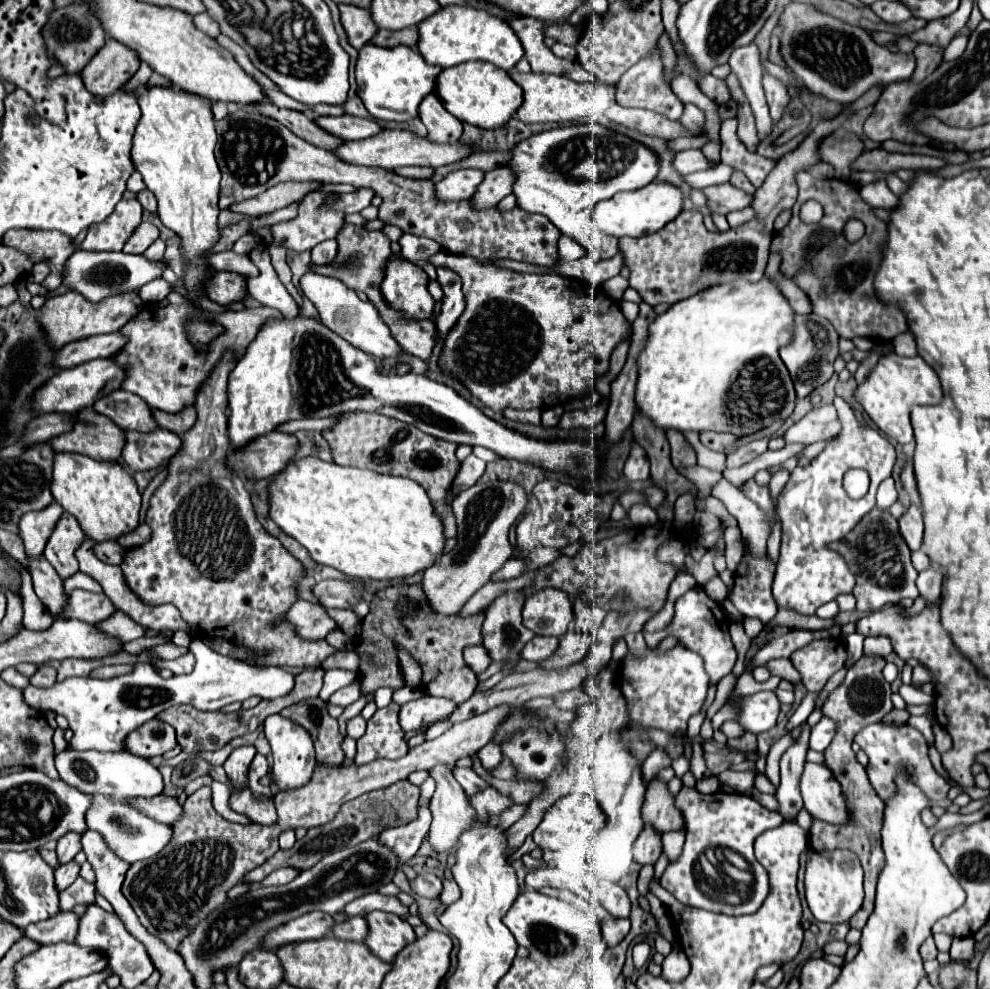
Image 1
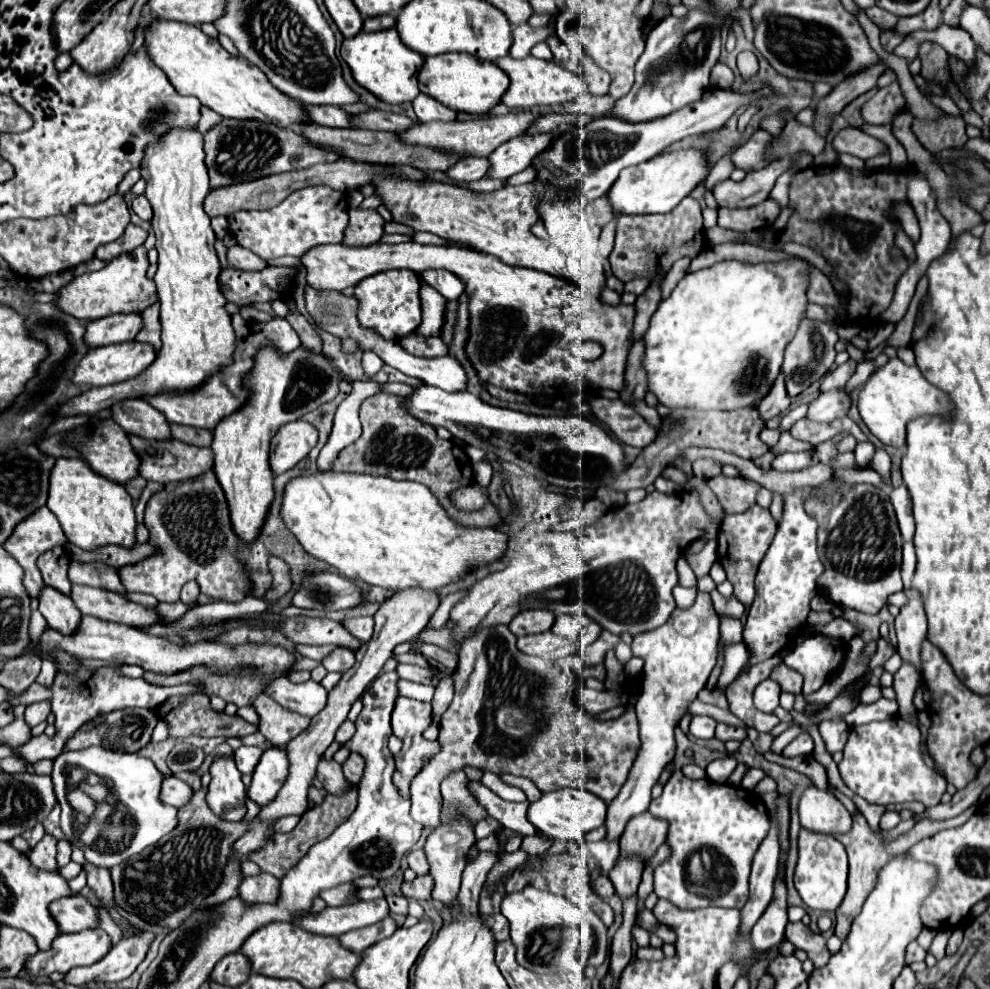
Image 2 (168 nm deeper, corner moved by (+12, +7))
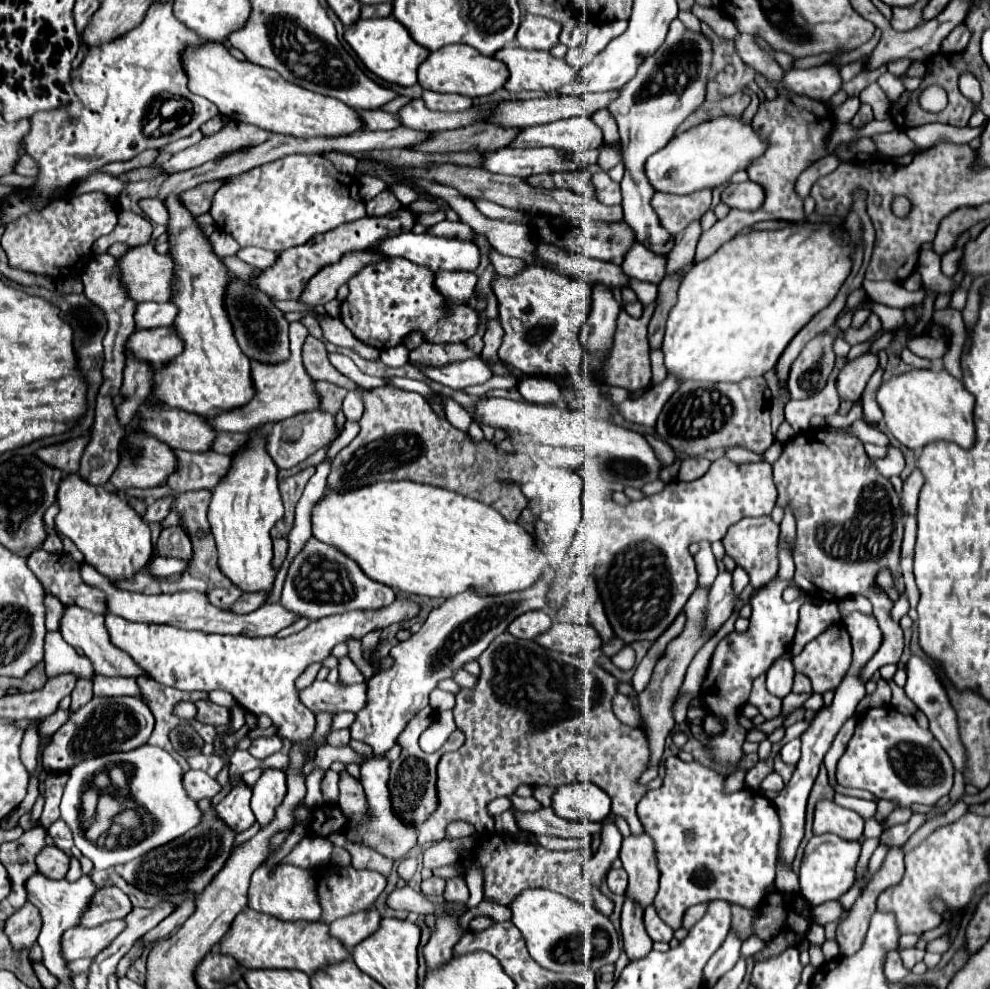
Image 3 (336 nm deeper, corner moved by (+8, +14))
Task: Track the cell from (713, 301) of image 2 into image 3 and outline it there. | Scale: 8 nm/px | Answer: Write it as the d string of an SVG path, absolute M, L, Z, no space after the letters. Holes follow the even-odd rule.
M794 226L794 228L782 228L782 230L760 230L760 232L752 232L748 236L736 236L730 242L726 242L724 246L720 246L720 250L716 250L710 258L696 262L696 266L684 276L680 288L678 288L678 300L672 306L668 320L666 320L666 334L664 334L664 344L662 344L662 352L664 352L664 364L666 370L670 374L674 374L680 382L688 382L688 380L700 380L700 382L740 382L744 378L758 378L758 376L766 376L766 372L770 372L778 358L782 356L784 348L788 346L788 342L798 334L798 330L810 322L810 318L820 312L822 308L826 308L834 296L838 294L840 286L844 284L846 276L850 274L852 262L850 262L850 238L844 232L844 238L832 238L832 228L830 226Z

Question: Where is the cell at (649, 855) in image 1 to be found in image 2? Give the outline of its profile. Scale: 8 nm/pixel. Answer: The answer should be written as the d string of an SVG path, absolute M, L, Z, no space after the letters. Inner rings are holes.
M628 857L628 859L618 859L616 867L610 871L610 879L616 887L616 895L626 901L628 897L636 895L636 889L640 885L640 877L642 877L642 861L638 857Z

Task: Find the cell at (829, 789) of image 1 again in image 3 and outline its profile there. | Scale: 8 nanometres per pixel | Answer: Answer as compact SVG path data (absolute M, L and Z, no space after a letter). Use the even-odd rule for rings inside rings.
M818 800L814 810L814 834L832 832L844 840L860 840L864 830L864 820L854 810L848 810L834 800Z

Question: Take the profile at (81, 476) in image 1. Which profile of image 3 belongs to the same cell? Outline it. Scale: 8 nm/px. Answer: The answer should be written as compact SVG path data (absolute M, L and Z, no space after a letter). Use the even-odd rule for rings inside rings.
M76 474L62 478L58 494L58 516L56 528L60 534L68 536L78 550L84 554L84 562L94 566L100 574L108 576L112 582L122 578L132 578L138 570L146 566L152 556L150 528L136 514L136 510L120 498L118 492L110 492L104 486L90 486Z

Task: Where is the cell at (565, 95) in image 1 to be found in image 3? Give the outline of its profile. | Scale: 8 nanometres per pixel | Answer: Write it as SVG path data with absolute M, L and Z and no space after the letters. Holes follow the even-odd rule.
M506 46L504 50L498 50L494 54L494 58L502 60L510 70L510 78L504 86L508 92L524 92L524 90L554 92L554 90L562 88L564 84L574 82L576 74L578 74L570 64L566 64L566 60L554 58L550 52L542 52L542 50L524 50L520 46Z

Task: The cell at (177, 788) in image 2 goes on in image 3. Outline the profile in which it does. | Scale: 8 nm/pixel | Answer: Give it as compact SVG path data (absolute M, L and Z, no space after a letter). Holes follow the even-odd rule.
M188 770L184 774L184 788L188 790L188 796L194 800L214 798L220 792L220 784L202 770Z

